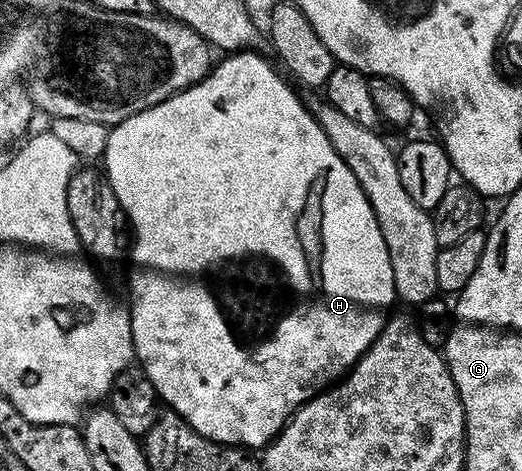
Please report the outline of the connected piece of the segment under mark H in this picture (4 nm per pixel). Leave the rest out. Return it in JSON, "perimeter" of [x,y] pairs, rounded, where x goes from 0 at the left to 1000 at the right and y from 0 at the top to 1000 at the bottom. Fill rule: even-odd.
{"perimeter":[[[479,104],[433,115],[425,123],[431,127],[418,142],[414,136],[400,157],[391,168],[383,168],[372,185],[358,185],[354,191],[345,193],[341,202],[330,202],[326,210],[312,212],[305,223],[274,231],[251,248],[243,248],[234,261],[222,263],[207,280],[197,331],[197,355],[209,374],[209,391],[220,401],[220,418],[230,427],[232,446],[243,459],[251,499],[255,490],[257,503],[262,505],[255,516],[255,524],[251,516],[255,577],[247,584],[247,645],[243,645],[247,688],[255,709],[255,752],[261,769],[282,792],[282,800],[289,800],[289,817],[297,817],[301,843],[310,858],[343,885],[351,885],[351,894],[358,894],[358,902],[366,902],[366,911],[374,911],[383,924],[414,941],[435,941],[443,949],[460,949],[464,953],[487,953],[485,949],[506,953],[513,949],[527,926],[546,909],[546,896],[590,847],[615,837],[632,817],[644,815],[663,790],[674,783],[707,747],[707,735],[718,724],[718,715],[726,715],[741,675],[741,662],[747,658],[743,652],[757,643],[749,546],[741,537],[741,512],[734,512],[726,469],[718,461],[718,452],[711,444],[688,384],[680,384],[680,367],[672,367],[672,359],[665,359],[657,333],[649,333],[649,325],[642,325],[642,308],[634,308],[634,299],[626,299],[626,282],[619,282],[605,242],[594,229],[590,236],[584,229],[582,214],[554,187],[556,170],[529,140],[523,144],[504,119],[490,117],[489,110],[490,106]]]}

